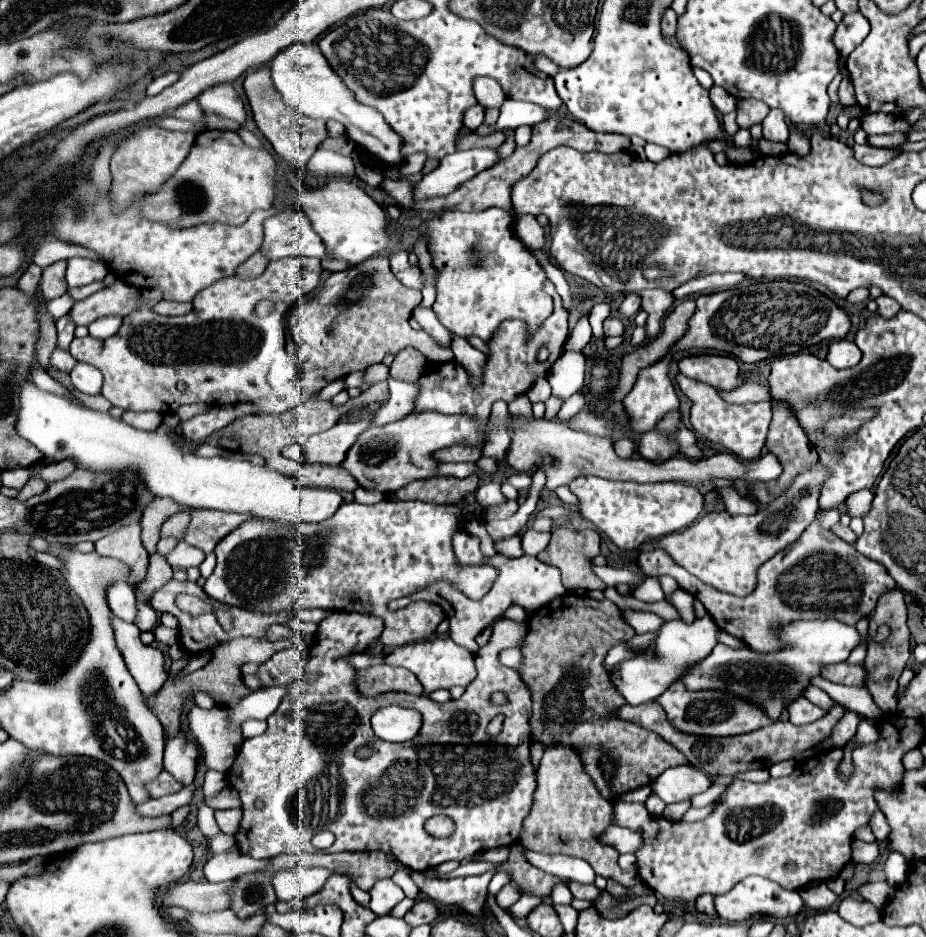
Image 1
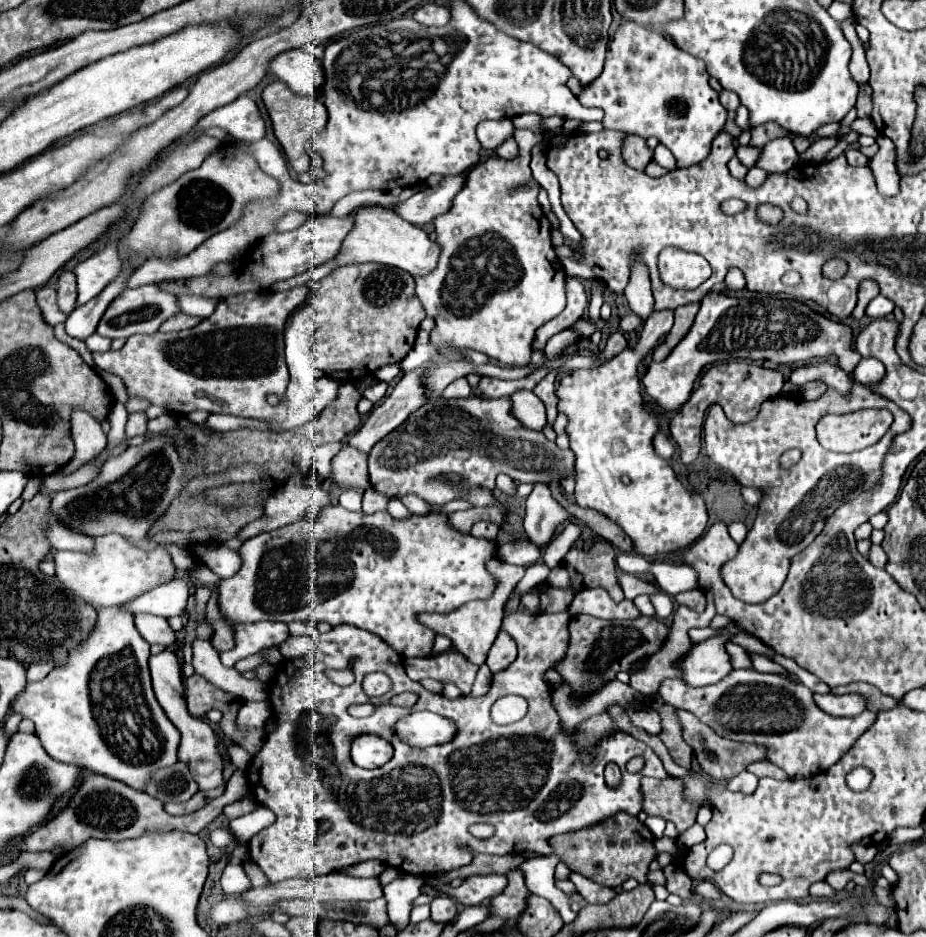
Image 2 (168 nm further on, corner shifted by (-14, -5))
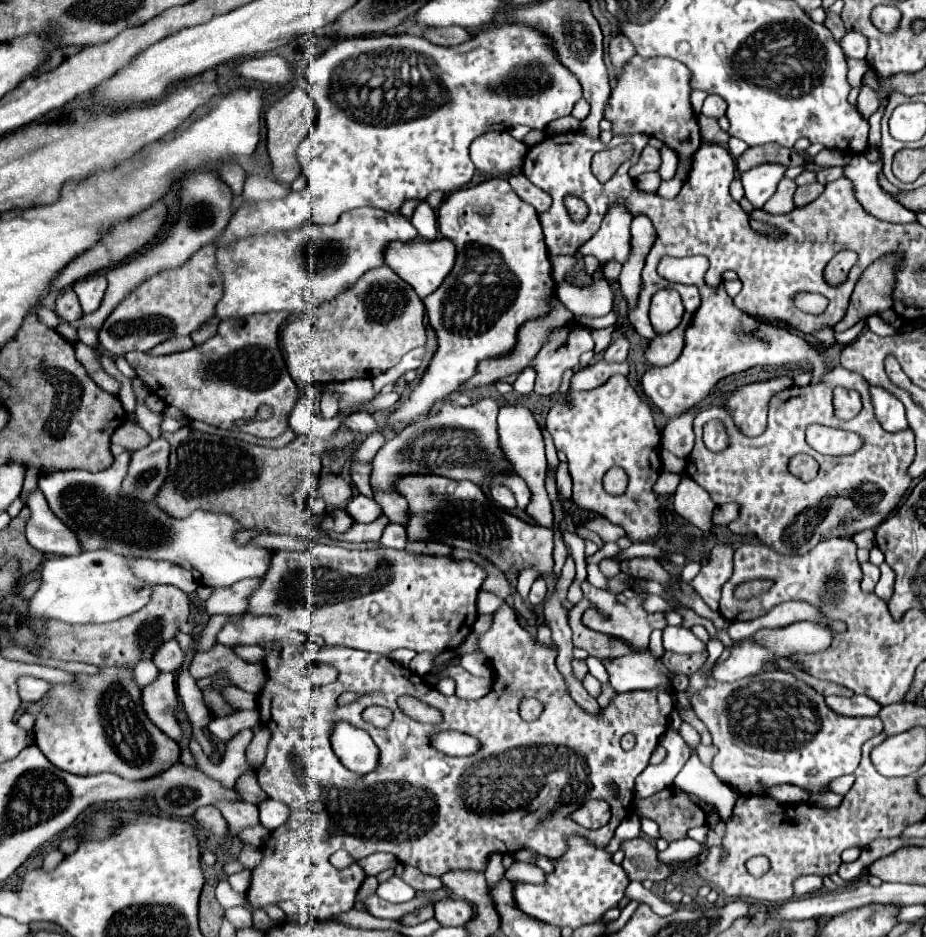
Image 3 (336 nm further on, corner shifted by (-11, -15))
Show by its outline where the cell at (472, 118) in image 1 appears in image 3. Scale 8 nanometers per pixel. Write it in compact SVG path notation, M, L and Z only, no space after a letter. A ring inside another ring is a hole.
M490 131L472 141L470 157L478 171L488 175L504 175L522 165L526 145L516 141L508 131Z

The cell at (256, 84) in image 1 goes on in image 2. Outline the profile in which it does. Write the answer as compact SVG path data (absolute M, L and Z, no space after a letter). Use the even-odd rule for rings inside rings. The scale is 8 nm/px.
M273 81L263 89L263 103L269 111L269 117L273 121L275 137L281 143L291 167L297 173L305 173L311 169L311 155L309 155L309 141L313 135L321 133L327 127L327 109L317 97L295 97L283 81Z

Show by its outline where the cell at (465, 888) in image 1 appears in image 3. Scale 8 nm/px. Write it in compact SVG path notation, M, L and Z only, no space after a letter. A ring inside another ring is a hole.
M492 855L492 857L488 859L488 865L486 865L486 871L484 871L484 875L486 875L486 881L488 881L488 885L492 885L492 883L498 883L498 881L504 877L502 855Z

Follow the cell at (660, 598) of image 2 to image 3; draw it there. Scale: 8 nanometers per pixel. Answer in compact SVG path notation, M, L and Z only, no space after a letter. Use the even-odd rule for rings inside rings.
M666 627L664 629L664 649L681 654L701 653L707 646L684 627Z

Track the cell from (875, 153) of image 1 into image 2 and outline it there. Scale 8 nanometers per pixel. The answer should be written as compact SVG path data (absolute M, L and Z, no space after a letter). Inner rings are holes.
M847 149L845 157L847 157L849 165L869 165L869 157L865 157L859 149Z

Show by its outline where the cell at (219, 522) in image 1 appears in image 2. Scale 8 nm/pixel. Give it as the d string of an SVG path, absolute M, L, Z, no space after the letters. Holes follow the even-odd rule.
M311 483L287 487L285 491L279 491L273 497L269 497L269 501L265 503L265 513L259 519L251 521L247 527L243 527L237 533L237 539L247 541L259 533L275 531L283 525L295 523L305 515L309 507L315 505L319 505L319 509L329 505L329 495L319 485Z

